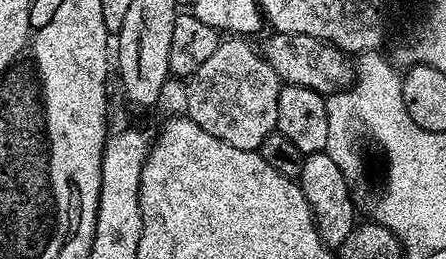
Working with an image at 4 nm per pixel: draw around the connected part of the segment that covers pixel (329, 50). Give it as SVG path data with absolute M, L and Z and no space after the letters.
M276 31L270 34L265 45L260 46L261 54L267 63L271 63L284 84L311 87L311 91L322 95L339 93L353 84L355 69L342 49L336 49L334 45L328 45L311 35L291 35Z

